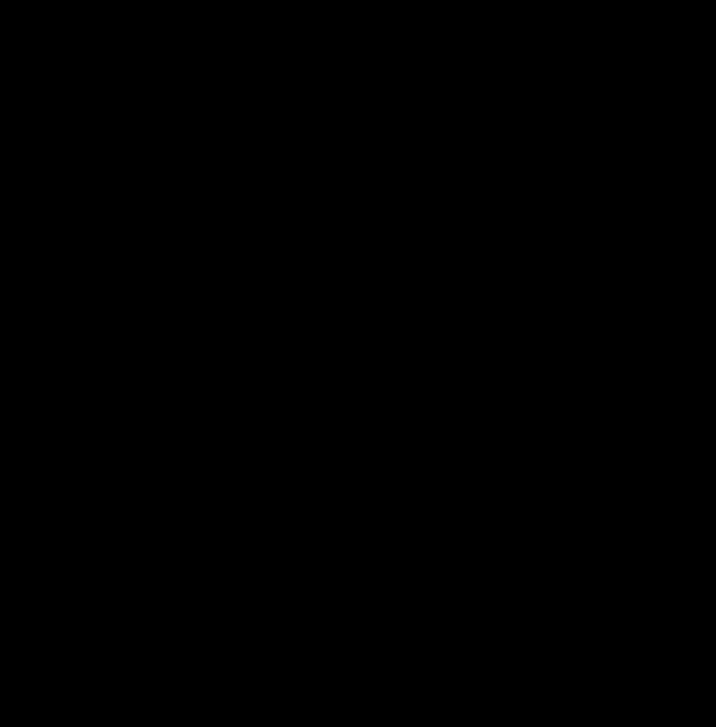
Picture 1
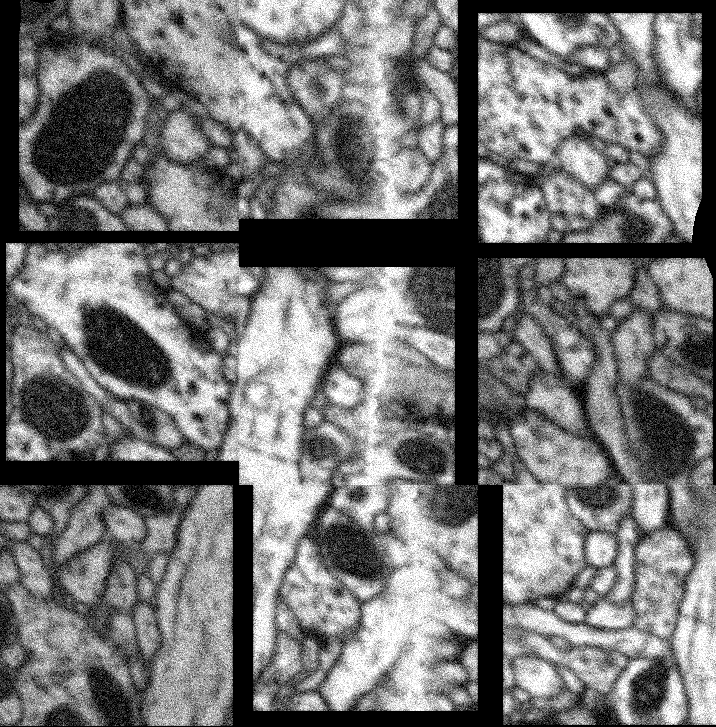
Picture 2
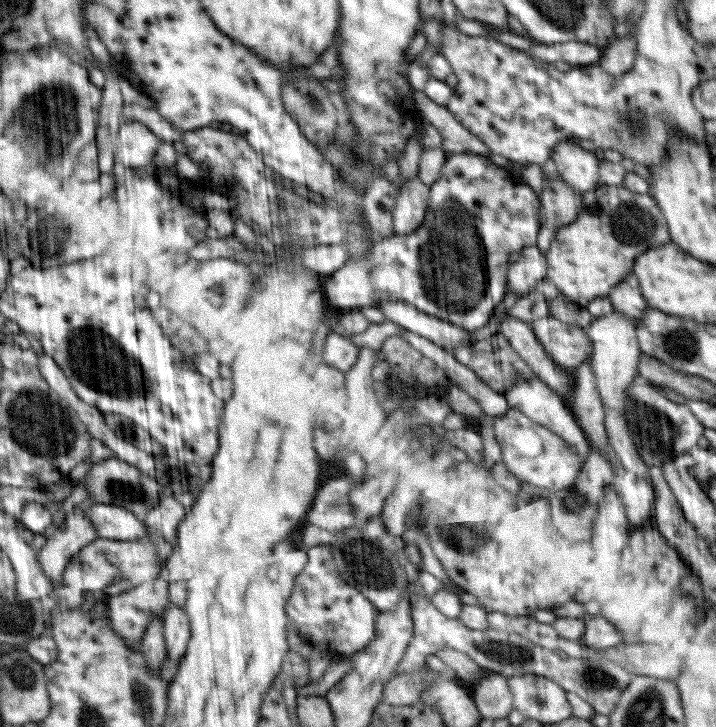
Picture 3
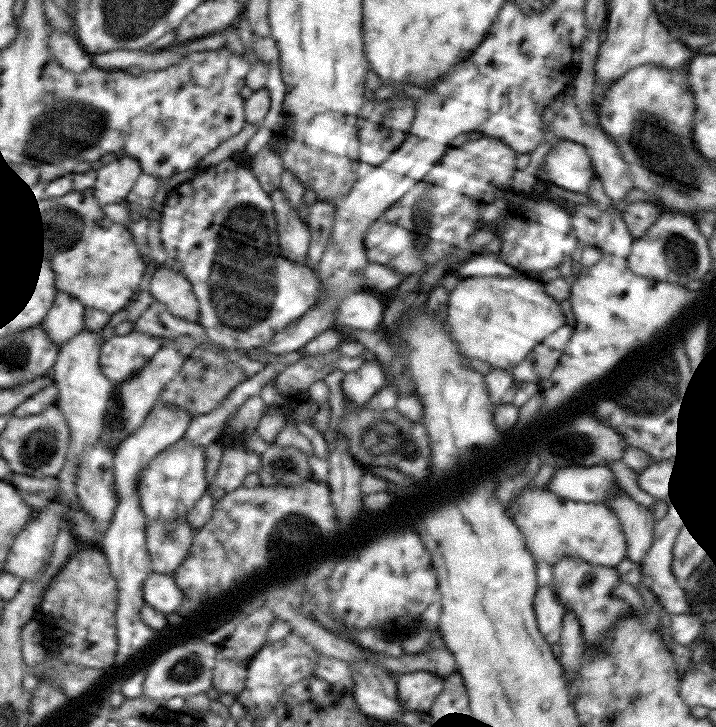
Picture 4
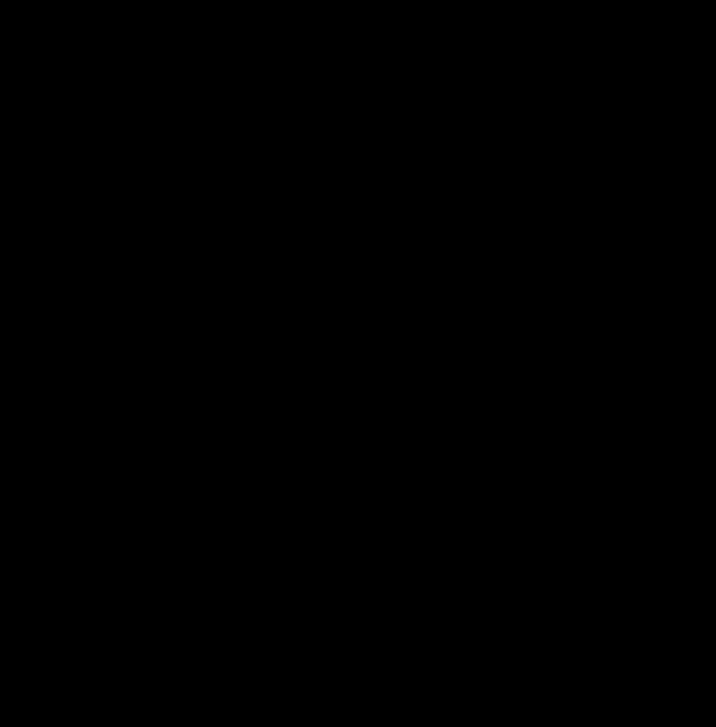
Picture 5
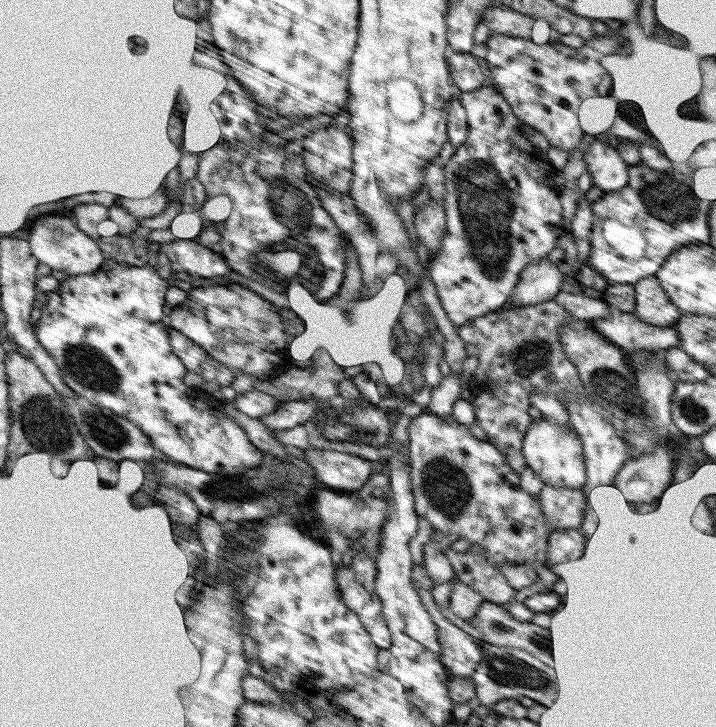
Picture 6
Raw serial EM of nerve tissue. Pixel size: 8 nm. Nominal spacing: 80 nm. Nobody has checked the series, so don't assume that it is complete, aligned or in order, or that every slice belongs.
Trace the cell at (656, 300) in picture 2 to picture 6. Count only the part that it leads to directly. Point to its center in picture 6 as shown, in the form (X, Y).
(653, 304)

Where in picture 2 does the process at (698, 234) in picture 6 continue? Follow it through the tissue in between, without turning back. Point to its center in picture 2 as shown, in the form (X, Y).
(601, 268)

